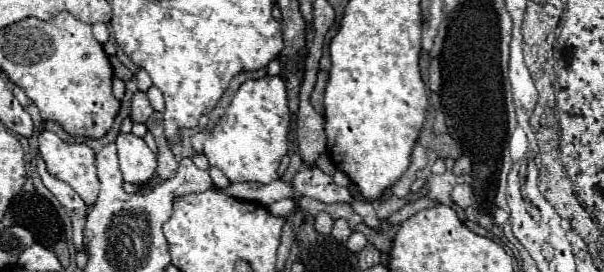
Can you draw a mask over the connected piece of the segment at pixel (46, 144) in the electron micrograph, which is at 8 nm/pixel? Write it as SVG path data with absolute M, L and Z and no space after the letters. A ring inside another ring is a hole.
M53 132L39 134L39 152L47 162L51 176L67 182L87 206L93 206L99 194L95 172L95 154L85 144L67 144Z

